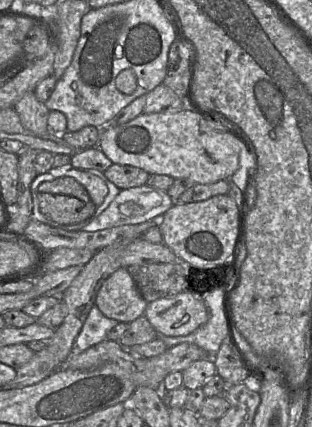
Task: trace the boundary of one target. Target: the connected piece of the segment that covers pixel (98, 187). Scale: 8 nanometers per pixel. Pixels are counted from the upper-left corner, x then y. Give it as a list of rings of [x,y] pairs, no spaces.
[[[70,163],[58,168],[51,168],[48,172],[37,174],[31,183],[30,191],[33,202],[32,219],[58,229],[67,231],[83,231],[83,227],[88,224],[88,220],[72,225],[60,224],[47,218],[39,209],[39,202],[37,197],[38,186],[44,181],[51,181],[61,176],[72,177],[81,183],[87,190],[96,207],[103,203],[108,194],[108,188],[104,181],[99,177],[87,172],[85,169],[74,168]]]

